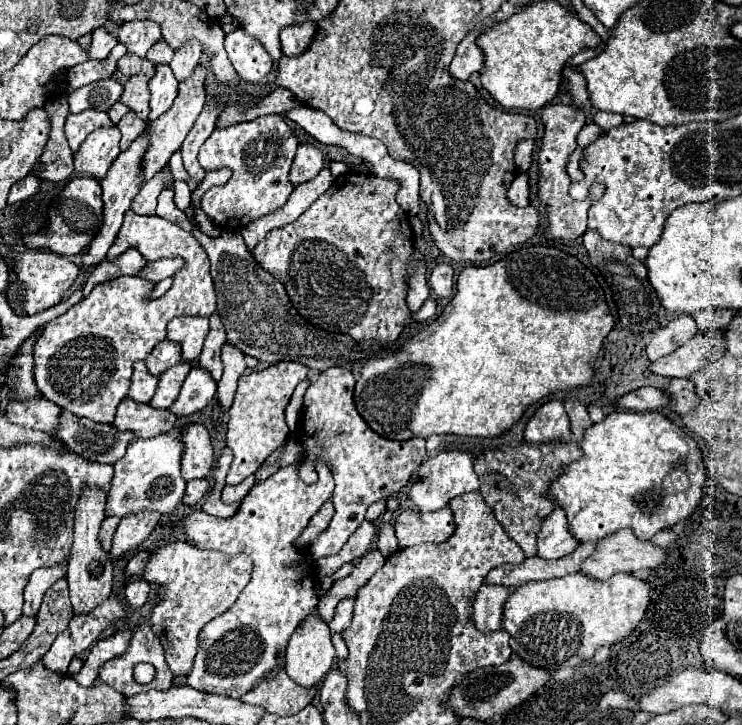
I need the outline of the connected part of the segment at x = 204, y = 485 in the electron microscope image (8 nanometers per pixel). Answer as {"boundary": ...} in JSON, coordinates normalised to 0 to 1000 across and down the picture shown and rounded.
{"boundary":[[[270,659],[270,662],[256,662],[256,665],[251,668],[251,679],[248,679],[245,695],[248,695],[248,698],[261,698],[261,695],[280,679],[280,673],[283,673],[283,668],[280,668],[275,659]]]}

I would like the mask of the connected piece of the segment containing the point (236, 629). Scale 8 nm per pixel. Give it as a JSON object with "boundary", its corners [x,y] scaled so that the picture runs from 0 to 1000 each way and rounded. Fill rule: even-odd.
{"boundary":[[[429,634],[426,651],[429,651],[429,665],[426,668],[410,668],[407,659],[399,654],[402,651],[402,637],[385,646],[377,646],[372,654],[367,654],[358,665],[345,668],[337,681],[329,687],[321,709],[313,714],[291,714],[278,706],[261,706],[253,714],[245,717],[251,728],[251,742],[256,750],[272,759],[294,759],[302,761],[305,767],[315,764],[334,764],[342,772],[342,792],[334,808],[326,814],[323,825],[318,833],[280,858],[272,872],[270,872],[270,888],[267,899],[261,908],[261,916],[256,927],[251,930],[251,943],[259,949],[267,949],[270,954],[280,957],[299,957],[307,963],[323,963],[332,957],[337,949],[342,949],[350,938],[361,935],[369,930],[369,924],[377,924],[383,919],[383,897],[385,886],[391,883],[394,872],[402,866],[402,861],[420,844],[426,841],[429,825],[423,819],[423,806],[426,806],[426,783],[423,772],[418,764],[410,764],[407,759],[396,756],[396,745],[404,739],[404,734],[412,728],[418,714],[434,701],[434,695],[447,684],[450,679],[450,659],[447,651],[439,640]],[[396,775],[404,775],[402,783],[391,781]]]}

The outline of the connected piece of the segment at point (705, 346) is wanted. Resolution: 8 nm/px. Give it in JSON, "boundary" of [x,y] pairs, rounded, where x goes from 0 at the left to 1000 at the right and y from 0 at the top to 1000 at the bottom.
{"boundary":[[[973,455],[970,458],[938,458],[935,466],[925,474],[919,474],[914,483],[908,483],[903,491],[892,491],[892,497],[884,497],[873,505],[879,516],[900,519],[900,521],[925,521],[938,510],[946,510],[954,505],[954,499],[968,497],[976,488],[976,469]]]}

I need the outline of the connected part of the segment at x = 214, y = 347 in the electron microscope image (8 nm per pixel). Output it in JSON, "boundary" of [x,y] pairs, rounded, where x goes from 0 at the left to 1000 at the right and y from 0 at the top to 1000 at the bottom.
{"boundary":[[[288,430],[282,437],[283,455],[280,463],[278,463],[278,472],[275,472],[275,480],[272,480],[272,488],[270,488],[270,505],[275,510],[283,513],[283,519],[294,527],[296,519],[299,519],[299,497],[296,497],[296,480],[299,480],[299,472],[302,472],[302,447],[296,441],[296,436],[292,430]]]}

